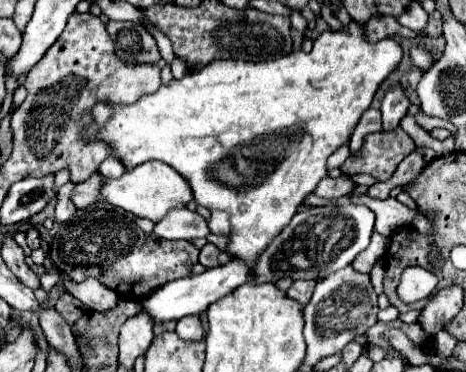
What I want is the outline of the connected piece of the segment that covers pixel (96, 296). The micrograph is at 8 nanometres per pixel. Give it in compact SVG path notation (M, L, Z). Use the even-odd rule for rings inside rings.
M89 279L81 285L67 283L67 291L73 297L77 297L83 305L89 305L89 309L95 309L95 311L113 309L119 301L117 293L113 293L111 289L105 289L105 285L97 285L97 281L93 281L93 279Z

